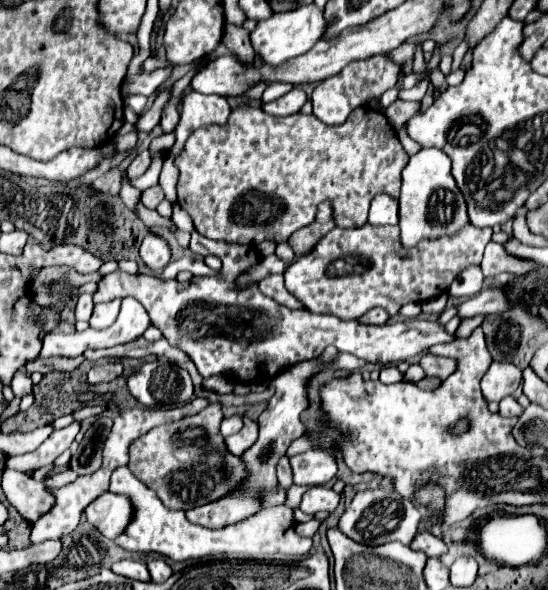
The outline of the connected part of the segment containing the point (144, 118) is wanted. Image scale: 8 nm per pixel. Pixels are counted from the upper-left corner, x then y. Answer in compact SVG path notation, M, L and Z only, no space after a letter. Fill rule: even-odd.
M166 88L164 92L160 92L160 94L158 94L158 98L156 98L154 106L152 106L148 112L144 112L144 114L140 114L140 116L138 116L138 122L136 122L136 132L152 132L152 128L160 122L160 112L162 112L162 106L164 106L164 102L168 100L166 96L168 96L168 88Z

